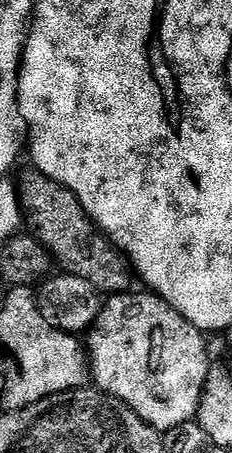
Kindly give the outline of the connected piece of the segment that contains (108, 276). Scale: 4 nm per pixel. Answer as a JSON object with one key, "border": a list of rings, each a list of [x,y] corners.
{"border":[[[27,167],[27,170],[17,177],[17,188],[19,206],[23,208],[26,228],[47,248],[52,262],[62,272],[73,275],[77,279],[85,279],[100,295],[126,293],[132,288],[133,273],[128,262],[95,228],[95,222],[87,214],[85,207],[81,207],[73,191],[49,179],[34,167]]]}

